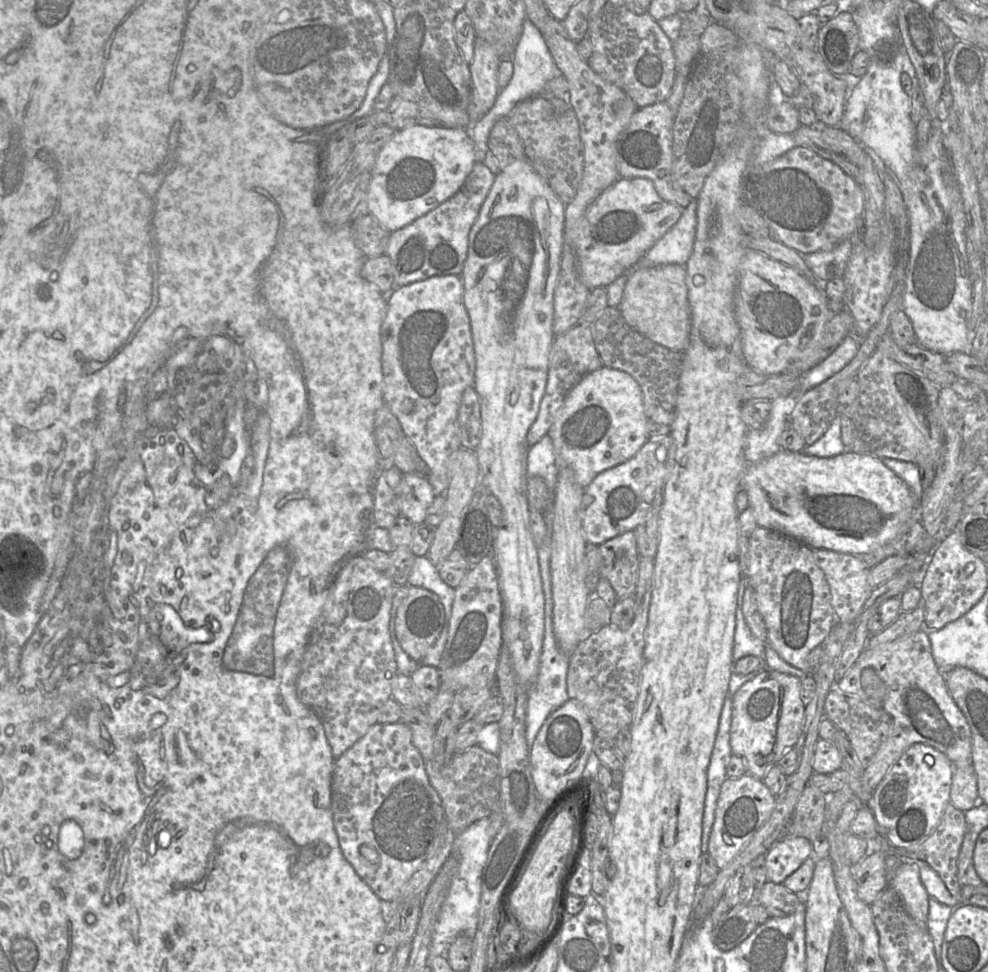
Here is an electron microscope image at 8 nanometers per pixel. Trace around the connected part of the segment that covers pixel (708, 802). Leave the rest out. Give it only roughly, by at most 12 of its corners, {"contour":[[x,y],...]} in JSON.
{"contour":[[760,671],[732,672],[707,768],[701,852],[708,852],[717,800],[733,755],[732,697]]}

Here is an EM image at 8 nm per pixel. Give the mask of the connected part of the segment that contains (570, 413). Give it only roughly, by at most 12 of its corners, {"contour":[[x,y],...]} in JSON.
{"contour":[[606,366],[548,431],[586,488],[648,441],[639,384]]}

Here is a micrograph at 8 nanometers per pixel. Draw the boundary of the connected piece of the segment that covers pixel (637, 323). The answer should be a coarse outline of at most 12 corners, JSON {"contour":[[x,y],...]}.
{"contour":[[685,267],[635,268],[618,306],[651,341],[684,352]]}

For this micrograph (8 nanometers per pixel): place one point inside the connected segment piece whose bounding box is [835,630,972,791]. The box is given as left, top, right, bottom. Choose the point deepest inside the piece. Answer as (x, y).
(917, 699)

